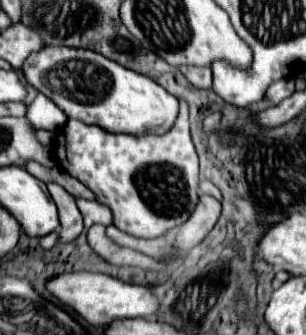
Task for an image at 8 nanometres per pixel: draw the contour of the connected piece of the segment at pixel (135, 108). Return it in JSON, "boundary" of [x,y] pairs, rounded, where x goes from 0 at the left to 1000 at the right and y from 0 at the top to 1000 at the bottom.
{"boundary":[[[154,134],[141,152],[108,158],[88,176],[75,218],[82,236],[167,301],[180,301],[219,349],[271,355],[291,373],[324,373],[356,397],[539,403],[539,391],[559,391],[565,367],[578,361],[578,290],[500,248],[500,236],[480,224],[408,206],[291,146]]]}

